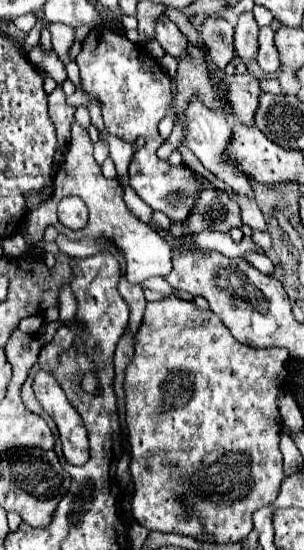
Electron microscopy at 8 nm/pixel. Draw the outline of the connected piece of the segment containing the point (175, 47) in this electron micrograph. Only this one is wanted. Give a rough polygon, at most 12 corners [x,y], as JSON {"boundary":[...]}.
{"boundary":[[166,16],[156,18],[154,38],[166,54],[180,58],[186,38]]}

